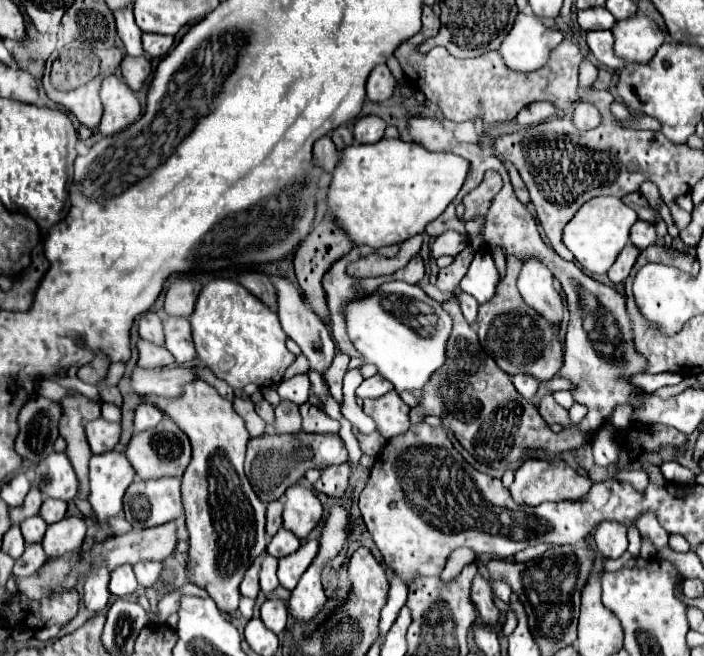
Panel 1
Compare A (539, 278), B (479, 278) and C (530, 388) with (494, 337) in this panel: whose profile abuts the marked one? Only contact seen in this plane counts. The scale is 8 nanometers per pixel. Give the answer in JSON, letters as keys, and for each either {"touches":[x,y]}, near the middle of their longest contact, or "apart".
{"A":{"touches":[518,287]},"B":{"touches":[494,293]},"C":{"touches":[527,374]}}

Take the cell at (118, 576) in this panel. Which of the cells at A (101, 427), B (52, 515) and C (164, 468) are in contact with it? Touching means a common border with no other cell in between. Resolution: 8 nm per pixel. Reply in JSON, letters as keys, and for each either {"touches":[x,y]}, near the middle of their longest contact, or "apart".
{"A":"apart","B":"apart","C":"apart"}

